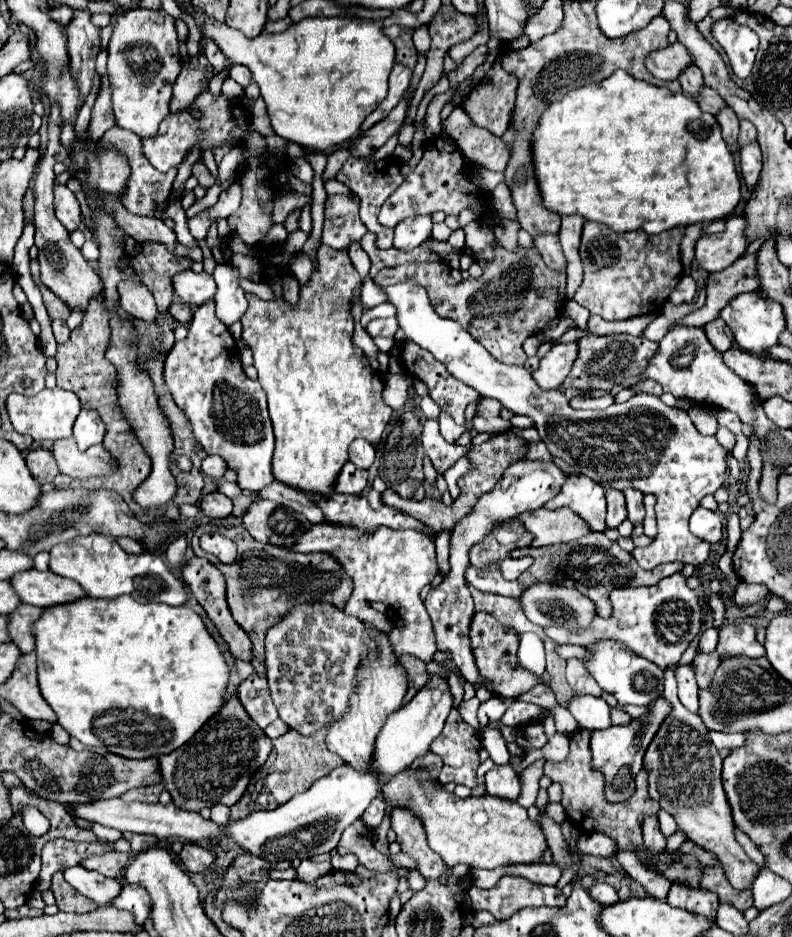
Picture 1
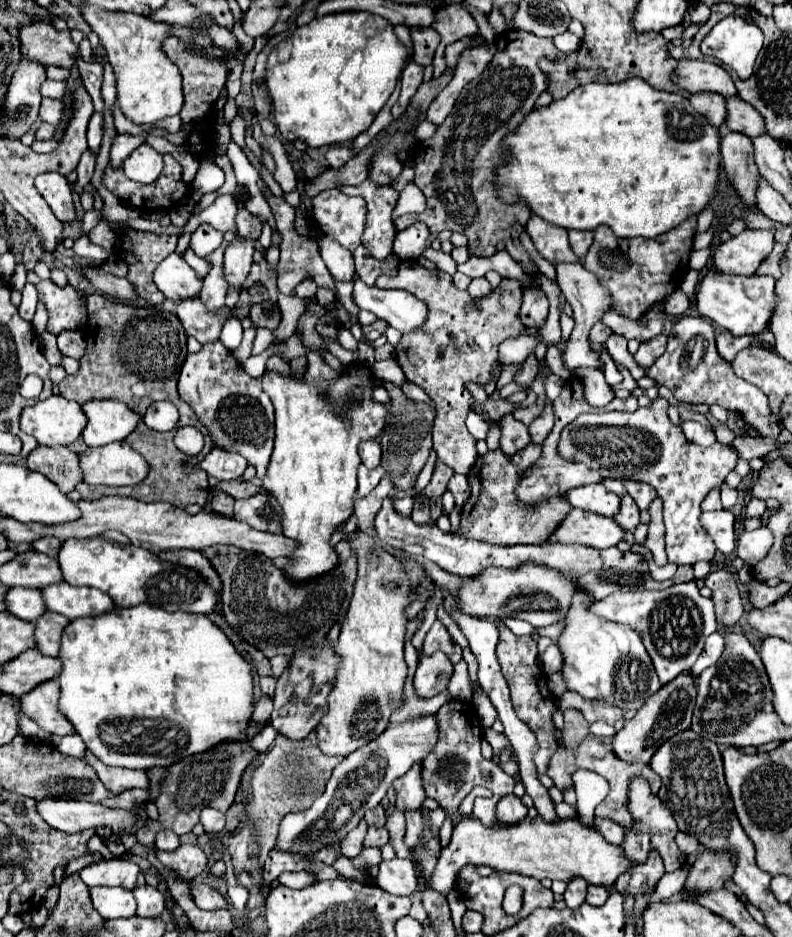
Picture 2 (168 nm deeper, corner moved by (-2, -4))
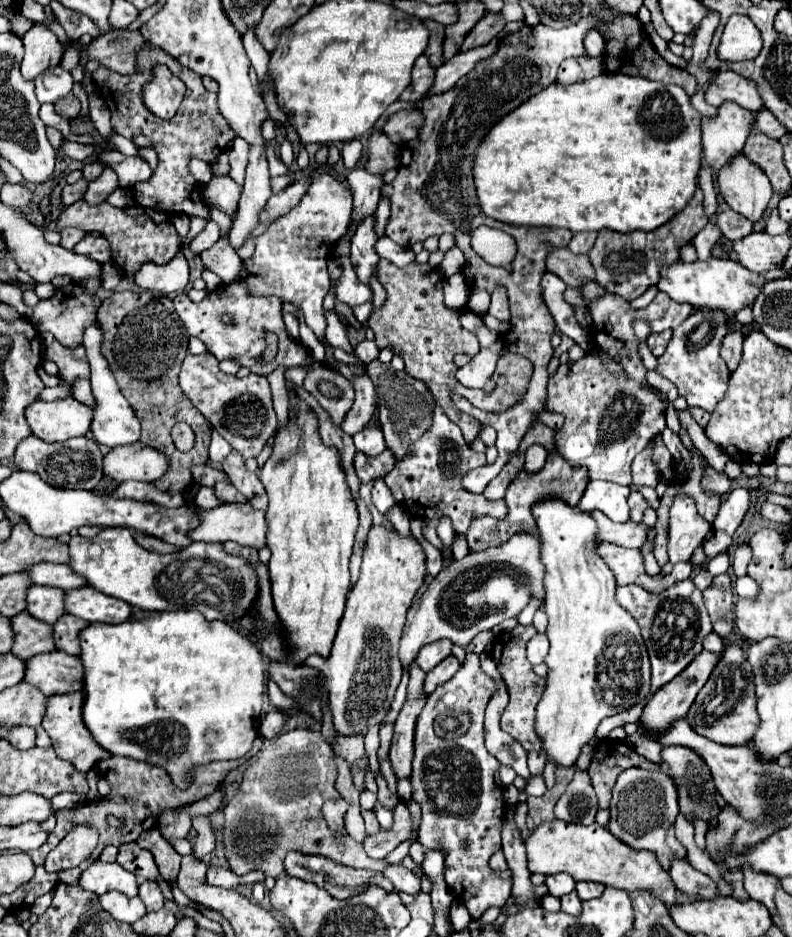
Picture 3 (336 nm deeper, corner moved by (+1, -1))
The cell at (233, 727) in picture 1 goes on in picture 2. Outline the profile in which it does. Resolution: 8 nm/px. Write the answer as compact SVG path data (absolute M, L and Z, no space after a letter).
M230 740L224 744L216 744L216 748L208 752L188 756L164 768L164 784L160 784L160 796L156 798L162 828L168 828L176 834L188 834L198 824L200 812L206 806L214 806L216 810L226 812L234 802L244 770L256 756L258 752L252 750L250 742Z

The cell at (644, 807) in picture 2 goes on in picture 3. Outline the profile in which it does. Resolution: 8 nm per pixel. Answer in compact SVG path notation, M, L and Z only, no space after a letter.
M637 767L623 771L613 787L609 809L611 809L611 819L607 829L633 849L653 851L663 869L669 869L673 859L681 859L687 855L685 847L675 839L673 831L675 819L679 815L677 785L663 771L645 771Z

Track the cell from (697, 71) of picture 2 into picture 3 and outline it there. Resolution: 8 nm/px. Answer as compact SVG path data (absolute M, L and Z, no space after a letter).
M719 71L715 81L707 87L705 97L715 107L723 105L725 101L733 101L749 111L765 109L761 95L757 93L757 85L733 71Z

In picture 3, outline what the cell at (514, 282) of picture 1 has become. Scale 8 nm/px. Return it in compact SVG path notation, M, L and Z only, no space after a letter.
M379 259L377 263L377 279L387 291L387 299L379 309L373 309L369 321L371 329L375 333L375 343L379 349L389 347L397 355L403 355L405 359L405 371L425 381L429 389L433 391L435 399L443 407L445 415L461 427L463 437L467 443L471 443L481 429L481 423L475 417L467 417L461 413L453 401L451 392L457 393L457 379L455 374L457 367L453 365L455 353L467 353L475 355L479 353L479 341L473 333L461 327L459 323L459 311L445 307L443 303L443 275L437 269L431 269L429 265L415 265L409 263L407 267L399 269L387 259Z

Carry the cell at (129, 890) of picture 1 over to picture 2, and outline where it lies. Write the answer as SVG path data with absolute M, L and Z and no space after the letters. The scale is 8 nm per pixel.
M140 884L134 888L134 898L138 902L136 914L144 916L144 918L156 918L164 912L166 904L164 904L164 896L158 888L150 886L150 884Z

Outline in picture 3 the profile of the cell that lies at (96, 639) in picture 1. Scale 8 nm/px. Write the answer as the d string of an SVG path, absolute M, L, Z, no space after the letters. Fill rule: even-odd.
M161 611L161 613L133 613L131 619L119 625L109 623L91 623L87 629L81 631L81 661L85 667L85 705L83 705L83 721L87 729L93 733L95 741L103 745L113 755L125 755L141 761L149 761L151 765L157 765L165 769L179 789L185 789L193 781L193 769L199 765L207 765L213 761L229 761L243 757L249 749L253 739L257 737L255 721L261 715L263 697L265 697L265 667L263 667L263 653L237 629L223 621L205 621L205 617L199 611ZM215 733L215 741L207 741L205 735Z

